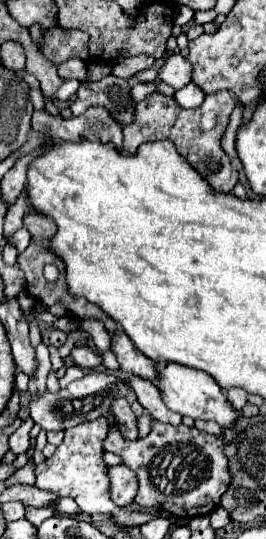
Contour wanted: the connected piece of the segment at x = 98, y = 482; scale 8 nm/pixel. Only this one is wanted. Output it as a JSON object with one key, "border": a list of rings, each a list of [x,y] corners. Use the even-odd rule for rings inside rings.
{"border":[[[96,418],[88,424],[78,424],[64,432],[62,444],[56,448],[54,456],[44,464],[36,466],[36,486],[40,490],[54,492],[56,496],[72,498],[84,514],[100,514],[102,502],[108,502],[108,476],[106,464],[102,462],[102,442],[108,434],[108,420]]]}

